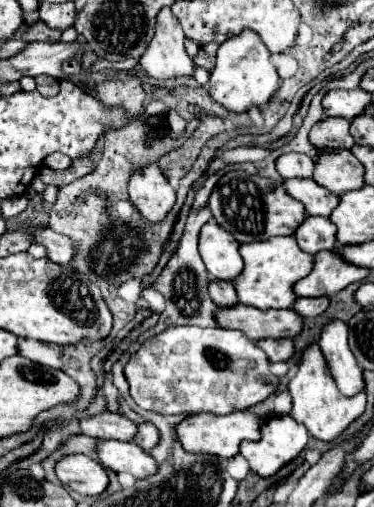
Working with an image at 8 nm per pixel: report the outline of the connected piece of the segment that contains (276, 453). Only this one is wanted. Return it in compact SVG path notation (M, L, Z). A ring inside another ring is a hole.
M272 416L262 420L260 440L242 442L240 454L248 460L250 470L260 476L272 476L286 462L294 460L308 442L308 430L290 416Z

